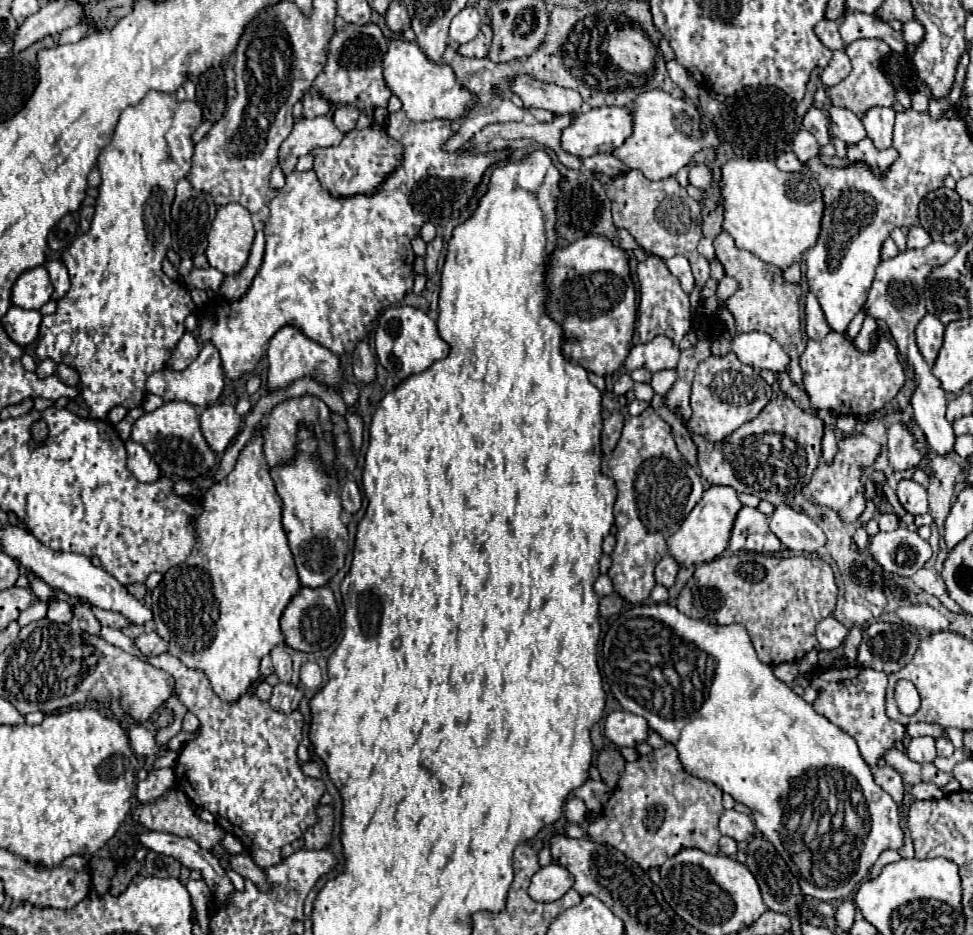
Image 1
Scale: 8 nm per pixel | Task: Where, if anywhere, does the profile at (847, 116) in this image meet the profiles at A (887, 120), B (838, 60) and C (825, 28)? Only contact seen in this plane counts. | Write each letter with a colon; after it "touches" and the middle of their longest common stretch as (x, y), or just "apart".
A: touches (863, 125)
B: apart
C: apart

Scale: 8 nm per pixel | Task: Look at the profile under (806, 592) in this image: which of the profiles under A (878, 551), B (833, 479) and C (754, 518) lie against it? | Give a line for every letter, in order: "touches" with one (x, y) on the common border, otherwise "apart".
A: apart
B: apart
C: touches (755, 551)

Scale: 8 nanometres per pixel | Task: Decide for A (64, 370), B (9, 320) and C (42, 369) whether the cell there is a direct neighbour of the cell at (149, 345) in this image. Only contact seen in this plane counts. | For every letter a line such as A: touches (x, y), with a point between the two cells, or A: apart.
A: touches (73, 367)
B: touches (38, 331)
C: touches (49, 358)

